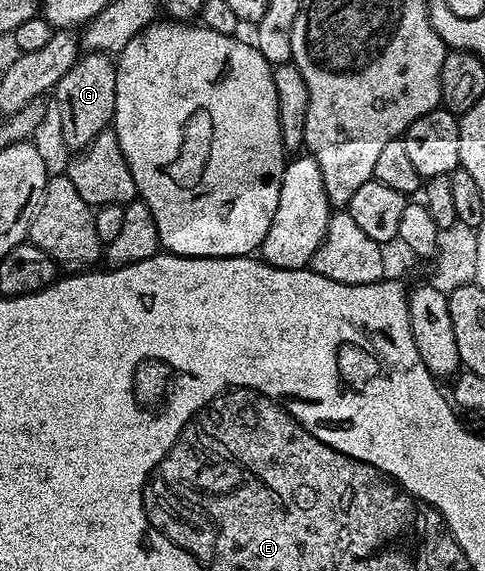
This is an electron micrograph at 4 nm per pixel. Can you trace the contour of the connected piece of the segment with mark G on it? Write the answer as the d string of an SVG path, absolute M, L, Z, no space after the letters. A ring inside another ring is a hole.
M84 53L77 58L76 63L58 81L51 92L50 99L56 102L56 119L60 122L60 139L69 147L69 152L79 153L98 137L98 133L109 130L114 117L114 89L116 88L116 64L113 56L108 53Z

